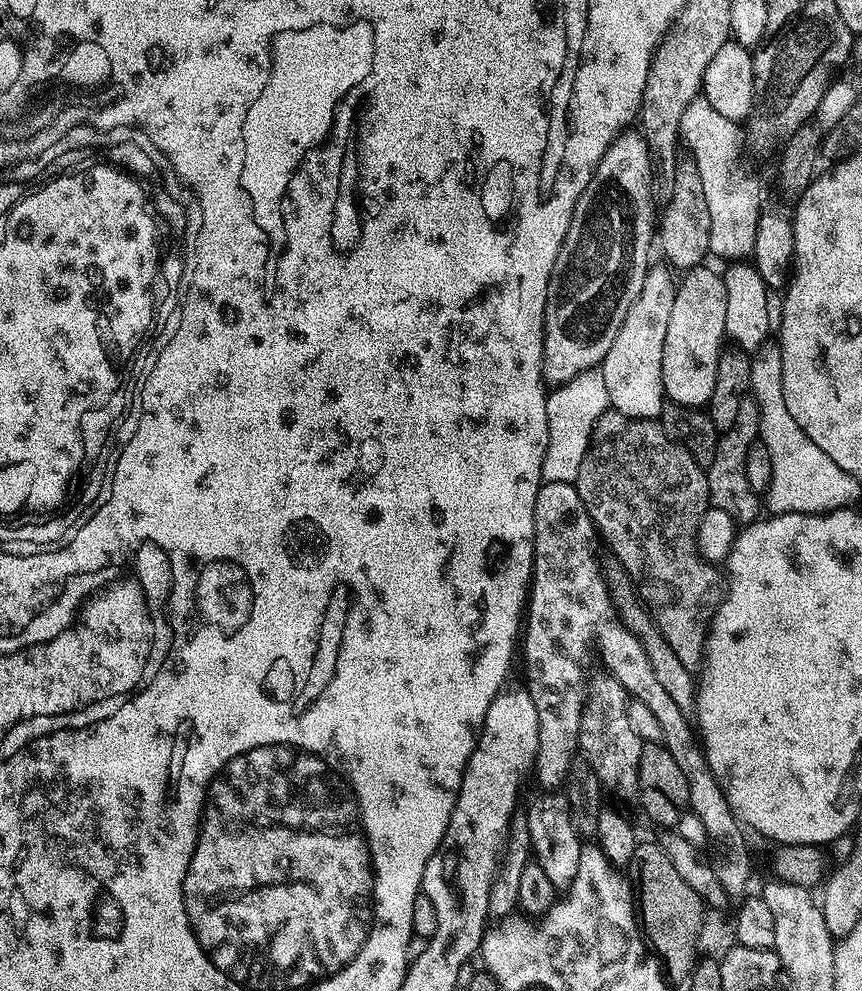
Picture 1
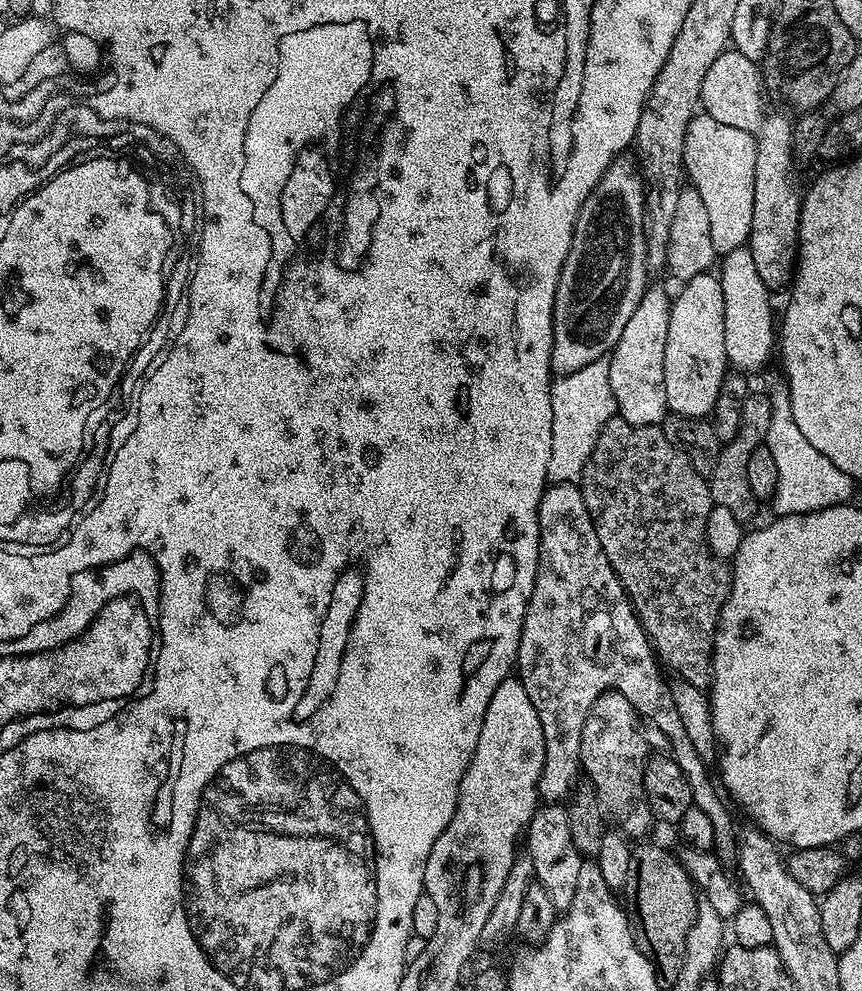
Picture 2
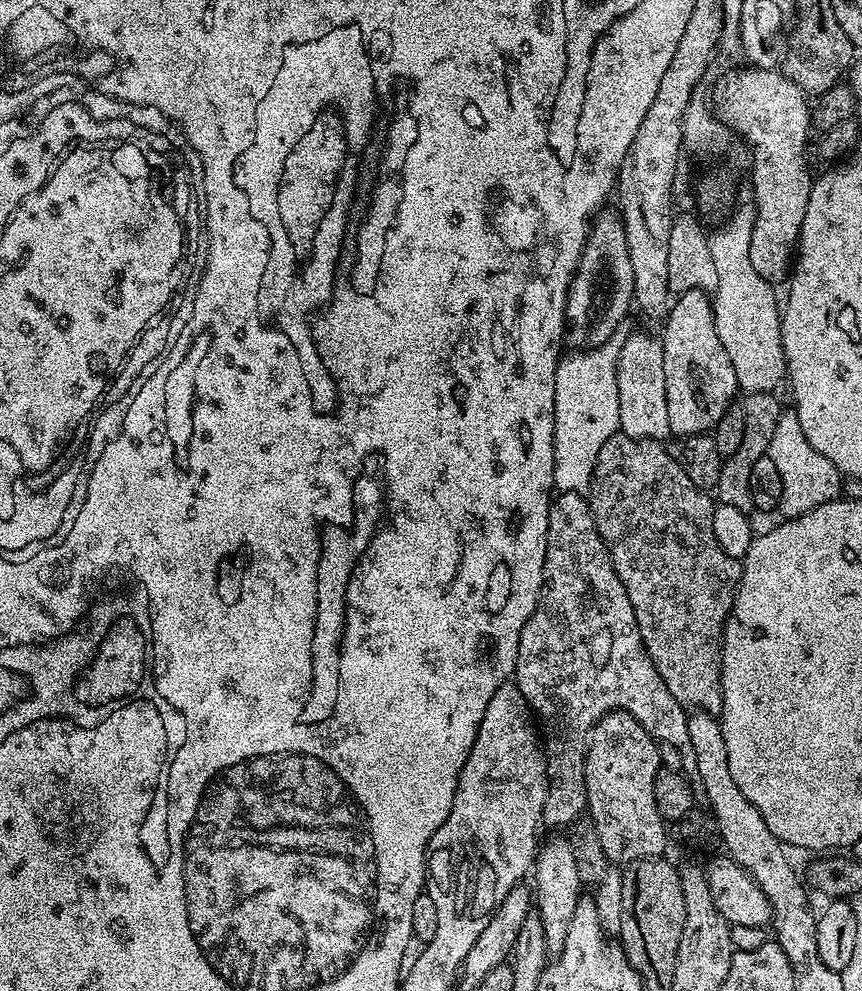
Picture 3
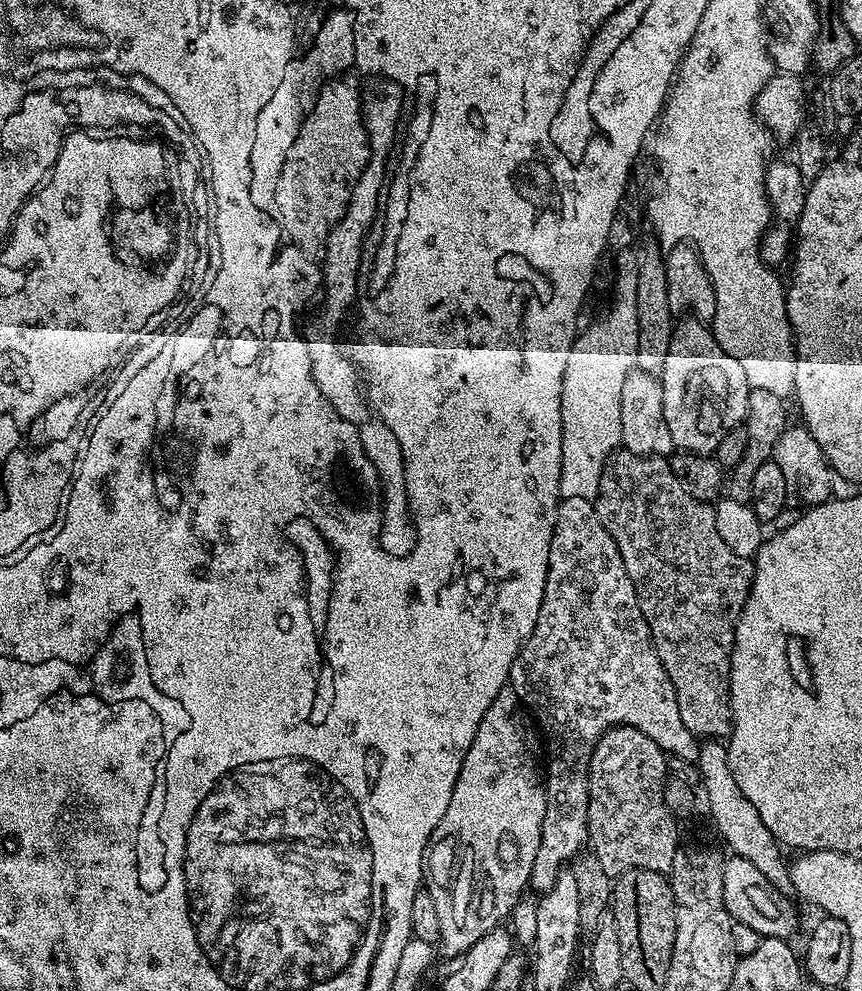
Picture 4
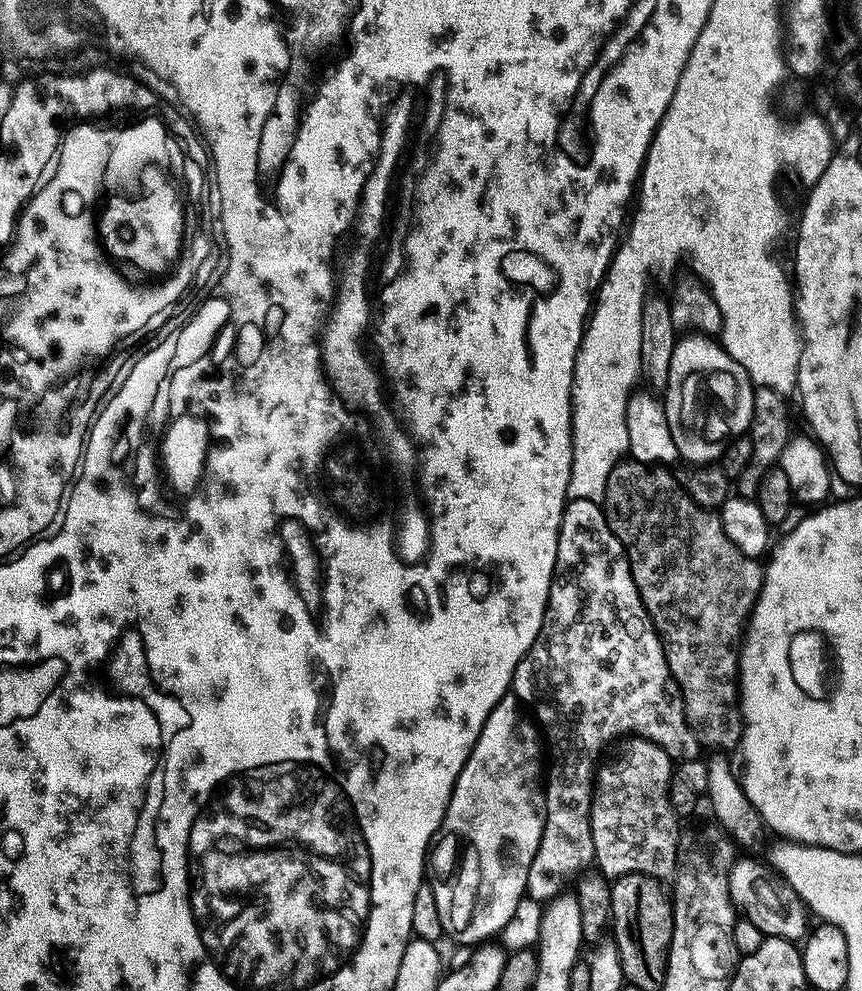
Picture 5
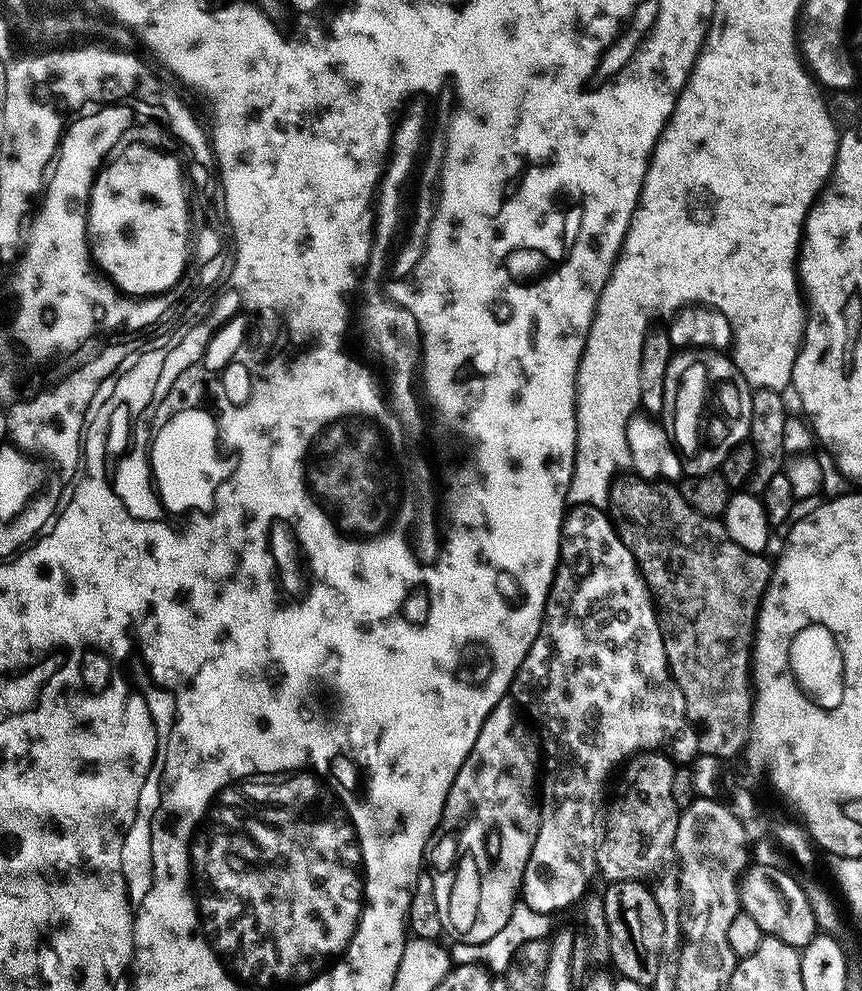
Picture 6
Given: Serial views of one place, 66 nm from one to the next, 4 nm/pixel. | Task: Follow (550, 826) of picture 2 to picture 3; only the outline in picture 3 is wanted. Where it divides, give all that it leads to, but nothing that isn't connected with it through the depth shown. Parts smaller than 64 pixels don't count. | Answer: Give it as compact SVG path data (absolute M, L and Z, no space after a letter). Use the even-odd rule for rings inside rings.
M563 835L552 836L545 844L543 841L539 845L534 861L535 876L534 910L542 918L542 930L546 930L546 950L549 957L556 958L566 942L566 934L570 934L570 922L574 922L574 910L578 910L582 895L574 850L570 850L570 842Z

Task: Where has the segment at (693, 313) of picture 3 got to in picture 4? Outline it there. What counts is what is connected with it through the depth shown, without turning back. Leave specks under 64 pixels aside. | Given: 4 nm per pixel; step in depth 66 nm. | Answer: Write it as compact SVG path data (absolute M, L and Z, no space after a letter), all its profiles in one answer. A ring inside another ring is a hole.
M684 318L672 330L670 350L658 377L662 386L662 408L665 410L667 429L675 447L682 452L697 454L715 453L718 442L726 438L728 432L741 427L748 419L748 393L746 374L738 366L738 358L730 358L726 350L716 341L713 329L703 320Z

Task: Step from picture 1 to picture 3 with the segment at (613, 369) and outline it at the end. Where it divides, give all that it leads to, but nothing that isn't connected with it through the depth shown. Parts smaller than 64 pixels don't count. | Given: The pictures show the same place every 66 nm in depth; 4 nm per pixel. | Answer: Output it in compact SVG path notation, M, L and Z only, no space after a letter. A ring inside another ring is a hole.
M634 334L627 338L626 342L623 341L620 347L620 359L617 361L616 366L616 381L618 382L619 390L619 429L624 432L628 437L634 437L636 440L659 440L665 441L666 436L671 435L671 428L669 426L669 410L666 408L666 388L665 388L665 364L664 364L664 348L661 341L654 342L646 334Z

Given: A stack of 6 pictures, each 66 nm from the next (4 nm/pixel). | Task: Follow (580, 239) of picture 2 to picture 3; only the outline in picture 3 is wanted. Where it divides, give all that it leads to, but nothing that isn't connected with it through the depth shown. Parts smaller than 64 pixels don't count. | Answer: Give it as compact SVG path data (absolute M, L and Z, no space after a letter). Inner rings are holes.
M597 211L588 229L588 238L572 275L564 311L564 344L572 350L598 348L617 334L616 327L624 320L634 301L634 269L626 242L624 218L619 211Z

